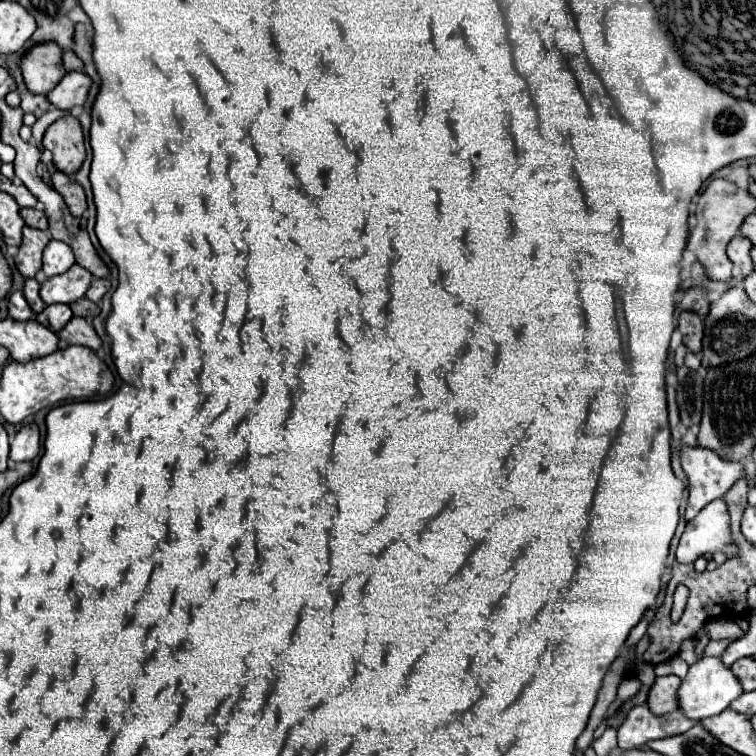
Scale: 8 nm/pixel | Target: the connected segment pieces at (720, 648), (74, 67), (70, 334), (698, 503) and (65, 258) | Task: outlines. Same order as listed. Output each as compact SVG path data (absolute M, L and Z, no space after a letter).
M730 639L730 641L710 641L710 643L706 645L704 655L716 655L716 657L720 657L732 641L734 641L734 639Z
M66 51L62 55L62 63L64 63L66 71L84 71L84 63L80 61L80 57L74 51Z
M74 317L64 329L60 329L58 339L60 339L58 343L60 349L66 349L70 345L84 345L84 347L90 347L92 351L98 351L102 345L94 327L86 319L80 319L80 317Z
M686 447L682 453L682 467L688 475L688 505L684 517L690 521L704 505L712 501L712 475L720 475L720 465L724 465L726 475L746 475L742 463L728 463L720 459L714 451L702 447Z
M50 239L50 243L44 249L44 259L42 259L42 271L46 273L46 277L52 275L60 275L64 271L68 271L74 265L74 253L72 249L56 239Z

